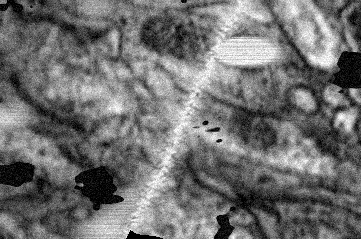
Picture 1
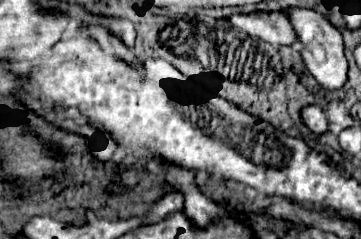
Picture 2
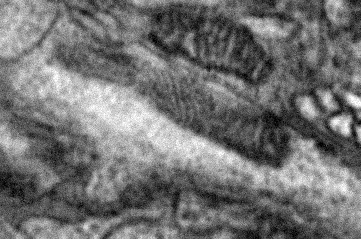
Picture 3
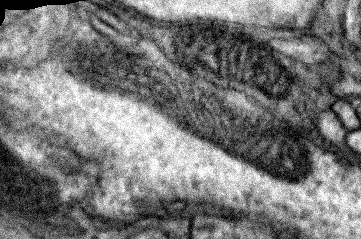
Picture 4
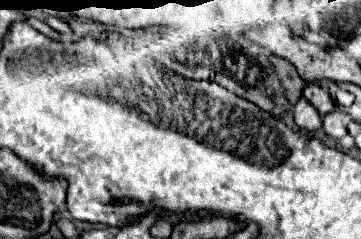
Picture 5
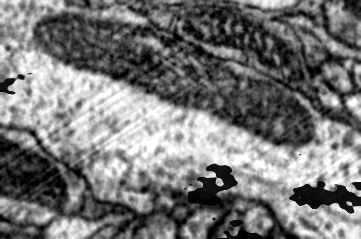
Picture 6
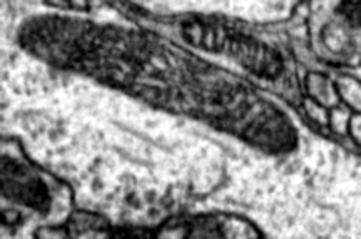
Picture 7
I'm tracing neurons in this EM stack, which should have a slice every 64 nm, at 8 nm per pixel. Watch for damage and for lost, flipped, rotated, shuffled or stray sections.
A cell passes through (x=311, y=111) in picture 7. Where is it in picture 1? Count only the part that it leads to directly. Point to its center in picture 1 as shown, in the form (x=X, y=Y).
(x=301, y=98)

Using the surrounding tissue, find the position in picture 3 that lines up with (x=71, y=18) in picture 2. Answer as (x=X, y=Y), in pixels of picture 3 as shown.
(x=57, y=15)

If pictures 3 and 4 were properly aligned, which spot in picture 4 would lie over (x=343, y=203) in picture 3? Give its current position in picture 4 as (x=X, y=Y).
(x=360, y=220)

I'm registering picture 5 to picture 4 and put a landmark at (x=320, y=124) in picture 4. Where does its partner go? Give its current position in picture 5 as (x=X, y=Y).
(x=293, y=110)

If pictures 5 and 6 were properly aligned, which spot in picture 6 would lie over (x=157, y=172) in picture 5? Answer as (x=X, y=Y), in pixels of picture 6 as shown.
(x=180, y=150)

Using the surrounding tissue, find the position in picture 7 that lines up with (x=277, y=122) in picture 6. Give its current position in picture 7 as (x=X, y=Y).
(x=264, y=133)

